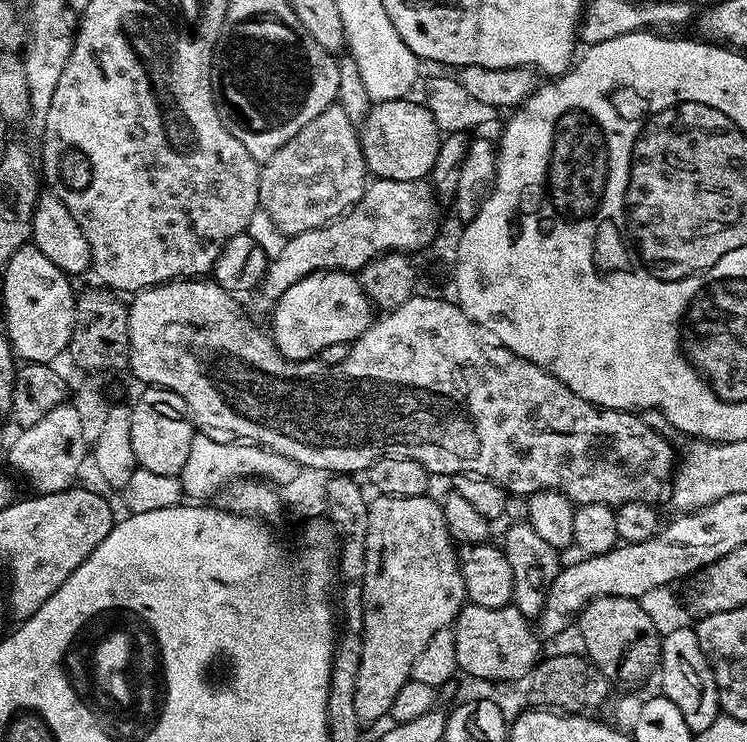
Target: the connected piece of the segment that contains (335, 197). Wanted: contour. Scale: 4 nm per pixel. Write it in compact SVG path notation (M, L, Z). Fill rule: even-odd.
M335 103L261 165L260 208L286 236L296 235L345 214L361 200L367 185L368 171L357 127Z

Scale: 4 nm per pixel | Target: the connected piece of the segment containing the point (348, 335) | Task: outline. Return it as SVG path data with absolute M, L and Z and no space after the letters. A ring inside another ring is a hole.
M327 268L325 272L315 272L294 282L281 296L275 297L274 303L276 309L272 312L270 335L276 341L277 350L288 360L311 360L319 357L320 352L326 350L326 346L334 346L334 342L351 345L374 322L372 303L362 290L359 279L353 273L337 268Z

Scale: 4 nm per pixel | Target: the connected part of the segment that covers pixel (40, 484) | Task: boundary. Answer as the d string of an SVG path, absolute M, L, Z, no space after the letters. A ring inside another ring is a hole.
M72 402L59 404L42 422L21 428L15 433L16 441L8 448L8 464L17 477L29 484L33 493L61 492L77 483L76 475L84 464L84 455L89 455L90 446L82 438L81 419Z

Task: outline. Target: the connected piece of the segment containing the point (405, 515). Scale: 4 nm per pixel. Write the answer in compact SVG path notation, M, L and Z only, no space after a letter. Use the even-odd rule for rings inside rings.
M379 494L373 497L368 500L366 570L362 581L364 641L358 666L358 682L354 682L354 707L364 726L391 713L398 690L402 690L402 686L406 686L406 682L412 679L414 662L421 656L422 650L426 650L430 638L434 638L438 630L451 628L466 603L458 548L448 532L441 501L431 500L428 494L414 498Z

